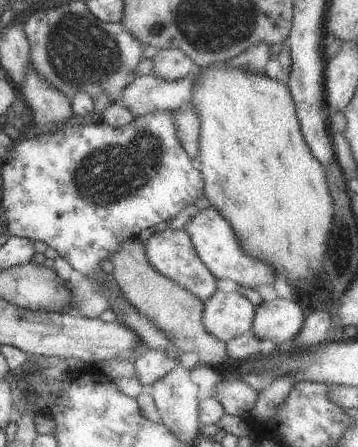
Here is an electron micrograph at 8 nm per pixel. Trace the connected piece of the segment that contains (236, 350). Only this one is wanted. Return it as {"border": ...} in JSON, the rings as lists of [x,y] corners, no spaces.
{"border":[[[247,331],[226,342],[226,355],[237,361],[273,354],[277,344],[267,339],[259,339],[252,331]]]}

